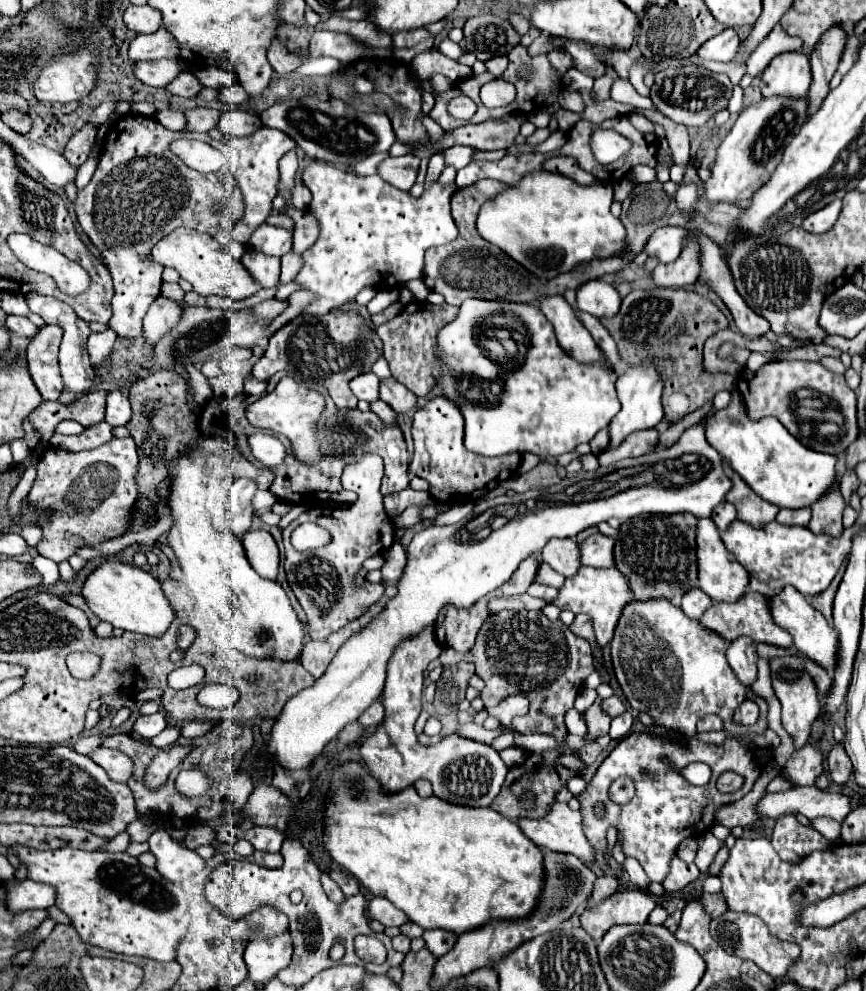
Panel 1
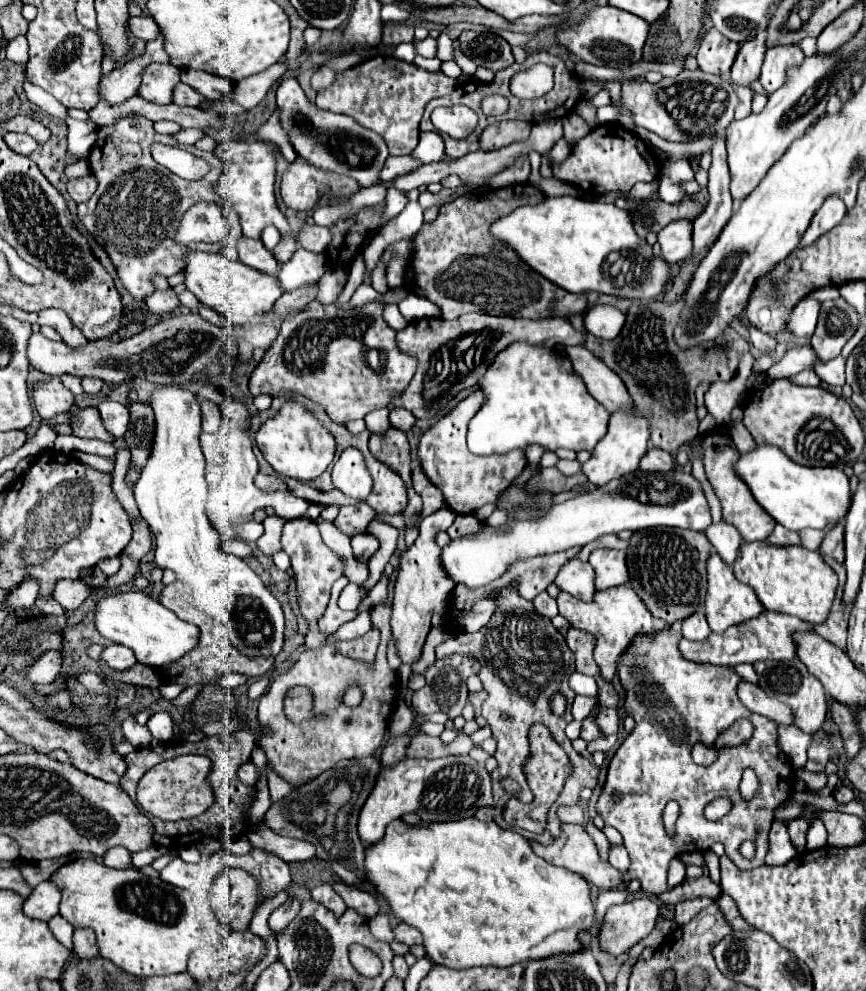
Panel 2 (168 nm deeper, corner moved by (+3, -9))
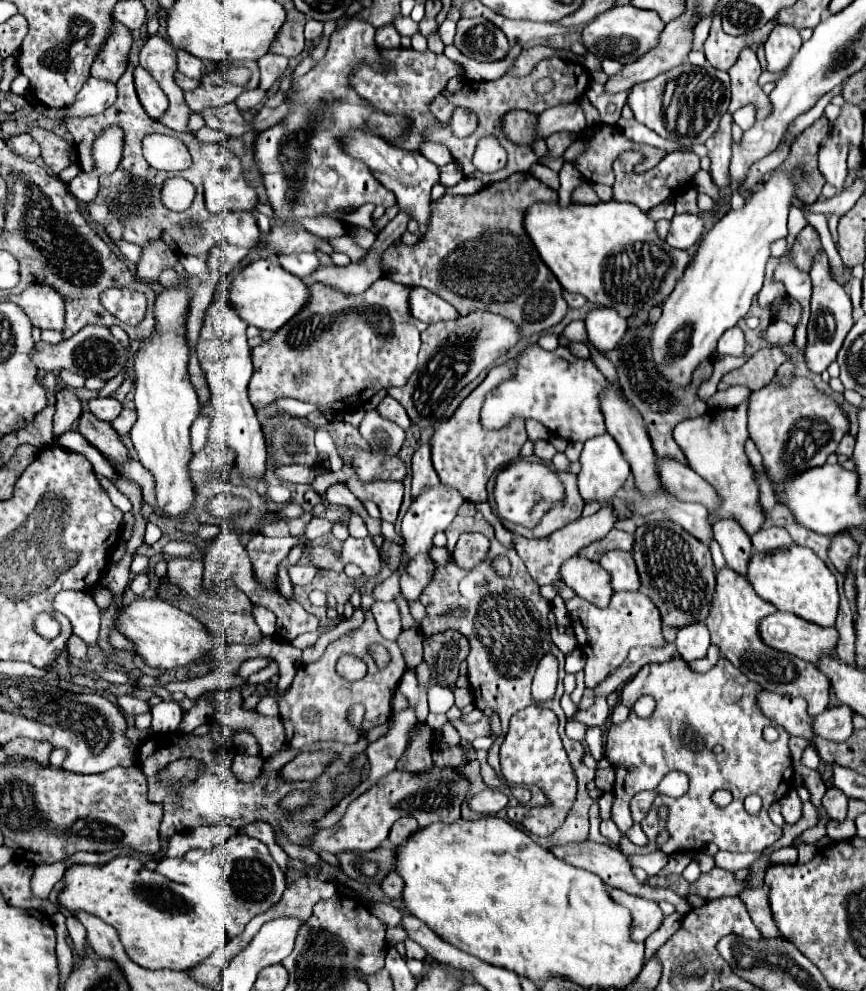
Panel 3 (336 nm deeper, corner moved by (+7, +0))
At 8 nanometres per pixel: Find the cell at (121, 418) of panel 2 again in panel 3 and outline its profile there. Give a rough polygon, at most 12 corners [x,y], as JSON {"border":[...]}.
{"border":[[114,397],[90,399],[98,419],[110,423],[120,415],[122,403]]}

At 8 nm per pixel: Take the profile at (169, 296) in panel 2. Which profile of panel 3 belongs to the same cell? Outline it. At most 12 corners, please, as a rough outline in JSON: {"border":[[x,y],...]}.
{"border":[[162,241],[142,249],[136,277],[158,283],[164,269],[174,269],[178,255]]}

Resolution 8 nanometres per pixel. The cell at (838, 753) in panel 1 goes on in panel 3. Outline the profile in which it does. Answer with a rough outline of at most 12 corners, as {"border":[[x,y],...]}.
{"border":[[830,787],[822,799],[830,819],[844,821],[848,797]]}

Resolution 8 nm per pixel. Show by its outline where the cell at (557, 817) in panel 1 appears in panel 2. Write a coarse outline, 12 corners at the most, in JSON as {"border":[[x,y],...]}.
{"border":[[564,824],[556,842],[532,850],[546,862],[582,874],[600,890],[626,882],[600,858],[582,826]]}

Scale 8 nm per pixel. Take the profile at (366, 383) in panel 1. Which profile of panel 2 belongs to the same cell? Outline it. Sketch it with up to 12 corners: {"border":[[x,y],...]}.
{"border":[[388,408],[364,416],[370,434],[386,434],[390,428]]}

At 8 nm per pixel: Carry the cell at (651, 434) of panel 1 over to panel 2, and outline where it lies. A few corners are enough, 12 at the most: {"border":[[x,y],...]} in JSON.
{"border":[[652,448],[640,462],[644,472],[670,472],[674,458]]}

